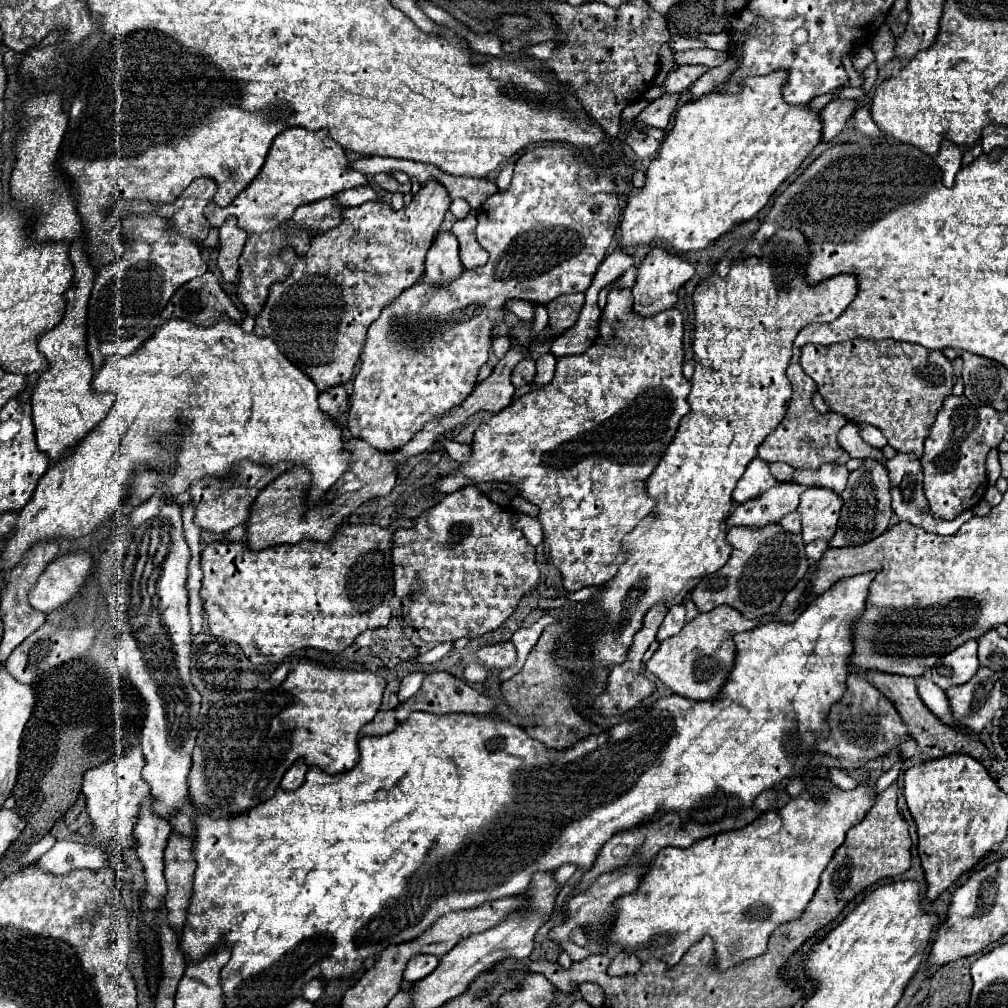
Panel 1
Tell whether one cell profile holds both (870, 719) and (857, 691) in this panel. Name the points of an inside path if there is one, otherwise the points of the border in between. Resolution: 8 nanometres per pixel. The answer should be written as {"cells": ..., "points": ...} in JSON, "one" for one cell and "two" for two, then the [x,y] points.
{"cells":"one","points":[[860,713]]}

